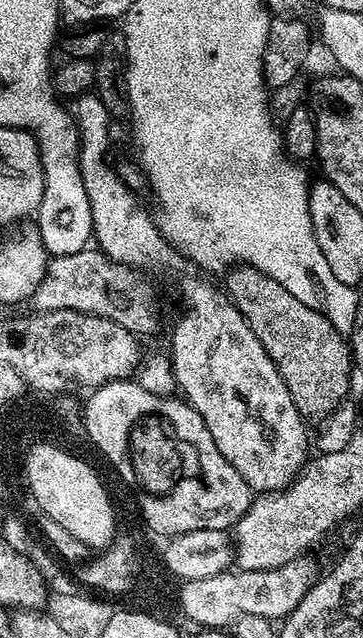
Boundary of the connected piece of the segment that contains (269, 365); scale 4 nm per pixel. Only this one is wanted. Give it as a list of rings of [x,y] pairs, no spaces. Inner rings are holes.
[[[200,275],[185,276],[181,280],[181,300],[185,303],[185,317],[173,328],[173,341],[167,355],[173,362],[180,395],[207,422],[219,454],[239,470],[254,493],[277,492],[297,479],[307,463],[305,451],[311,440],[305,437],[306,421],[302,420],[275,362],[263,350],[263,342],[255,338],[251,326],[239,314],[232,300],[220,287],[208,284]]]

